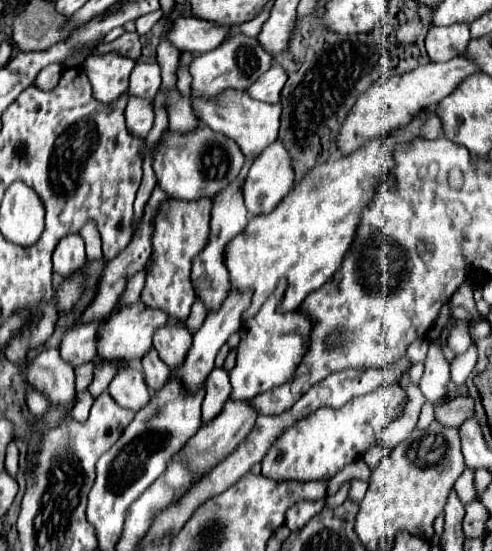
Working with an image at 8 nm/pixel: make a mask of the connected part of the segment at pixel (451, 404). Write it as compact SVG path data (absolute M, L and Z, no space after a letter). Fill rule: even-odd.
M459 395L435 407L435 419L443 425L463 425L463 421L475 417L475 399L469 395Z

